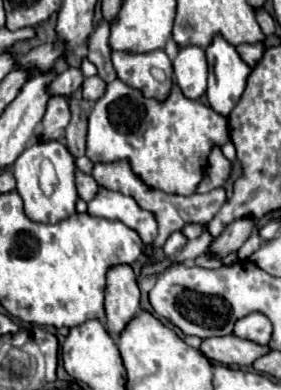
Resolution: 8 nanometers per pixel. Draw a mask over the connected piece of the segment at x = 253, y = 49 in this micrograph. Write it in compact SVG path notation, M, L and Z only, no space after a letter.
M257 42L257 44L241 44L241 46L237 46L237 52L253 68L261 60L261 56L265 52L265 46L263 46L263 42Z

